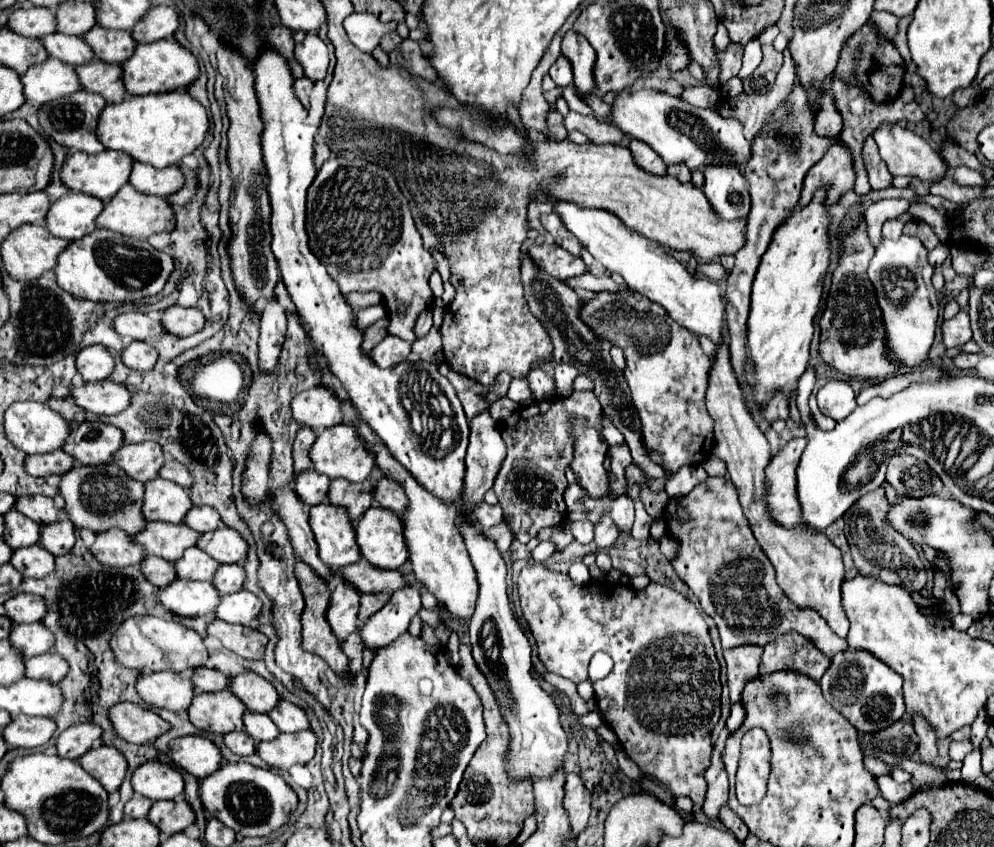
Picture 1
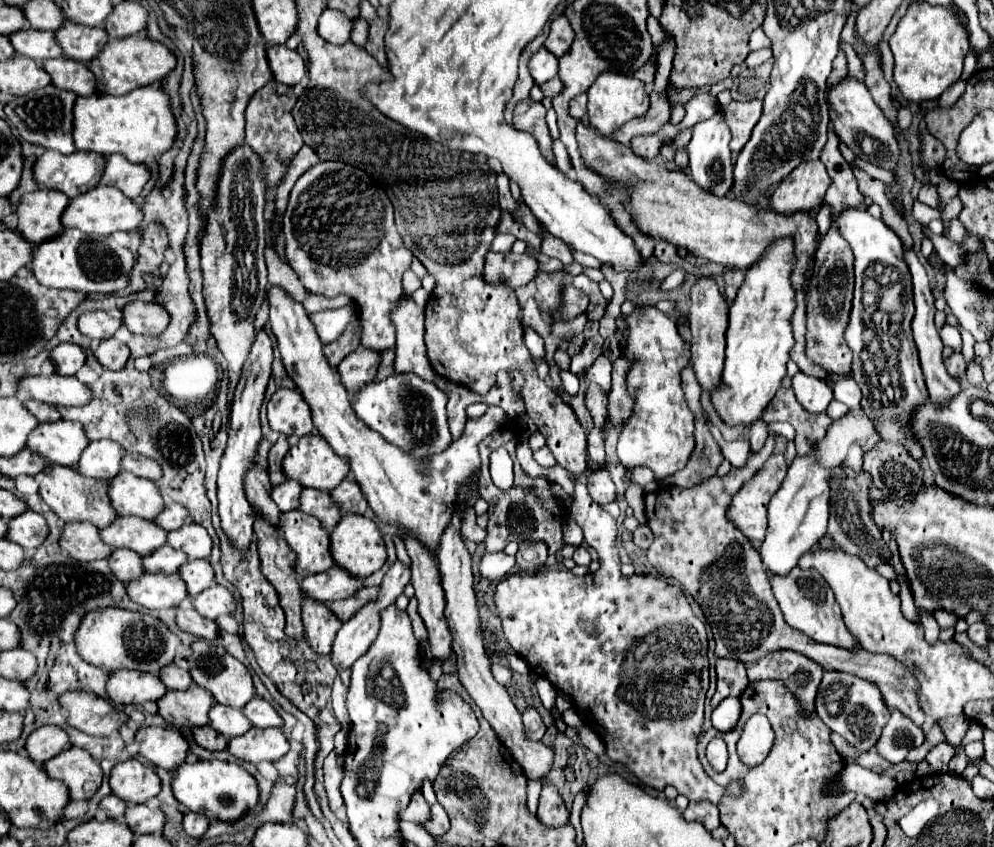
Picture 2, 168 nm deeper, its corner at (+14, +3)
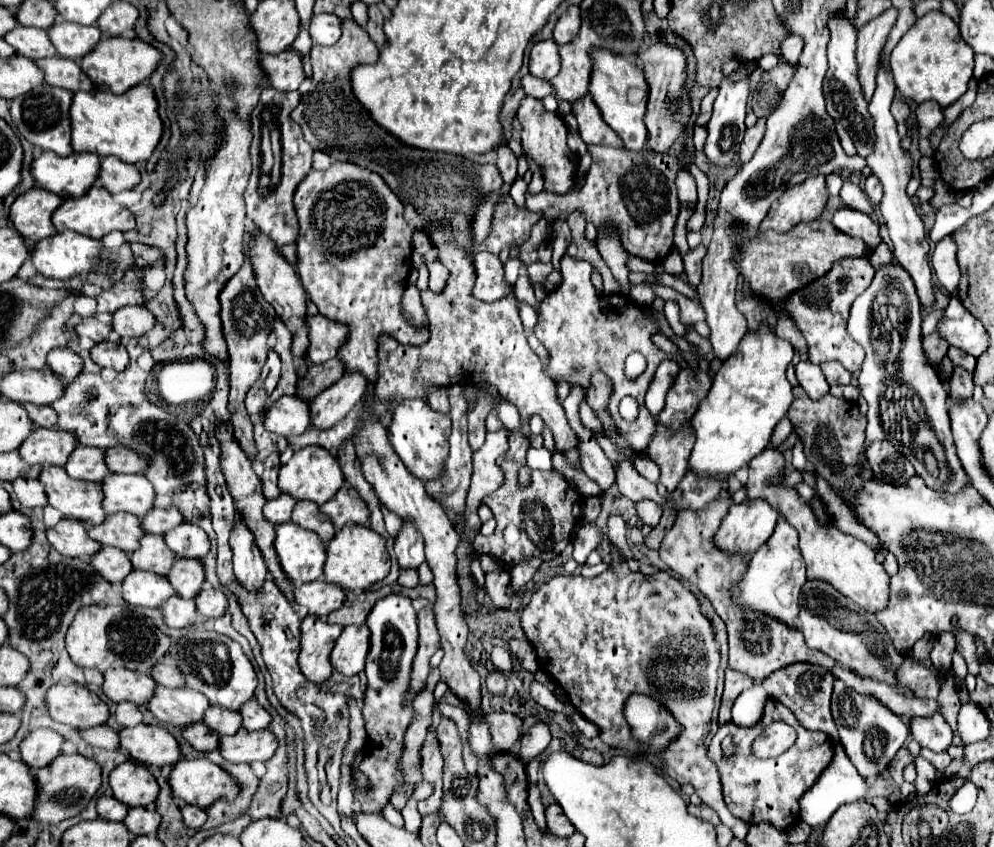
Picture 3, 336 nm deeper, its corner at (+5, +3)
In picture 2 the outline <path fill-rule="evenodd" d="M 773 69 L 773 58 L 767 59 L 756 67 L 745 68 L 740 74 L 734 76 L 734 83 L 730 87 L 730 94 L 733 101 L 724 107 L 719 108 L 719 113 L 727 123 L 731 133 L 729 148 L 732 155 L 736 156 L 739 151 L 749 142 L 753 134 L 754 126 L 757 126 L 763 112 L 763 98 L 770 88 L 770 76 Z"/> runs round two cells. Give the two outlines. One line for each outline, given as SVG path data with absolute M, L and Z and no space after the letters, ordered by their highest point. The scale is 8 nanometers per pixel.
M773 58L767 59L756 67L745 68L740 74L734 76L734 83L730 87L733 100L747 101L764 98L770 88L770 76L773 69Z
M763 98L747 101L733 100L730 104L719 108L719 113L731 133L729 148L732 155L739 154L746 142L749 142L754 126L757 126L762 112Z

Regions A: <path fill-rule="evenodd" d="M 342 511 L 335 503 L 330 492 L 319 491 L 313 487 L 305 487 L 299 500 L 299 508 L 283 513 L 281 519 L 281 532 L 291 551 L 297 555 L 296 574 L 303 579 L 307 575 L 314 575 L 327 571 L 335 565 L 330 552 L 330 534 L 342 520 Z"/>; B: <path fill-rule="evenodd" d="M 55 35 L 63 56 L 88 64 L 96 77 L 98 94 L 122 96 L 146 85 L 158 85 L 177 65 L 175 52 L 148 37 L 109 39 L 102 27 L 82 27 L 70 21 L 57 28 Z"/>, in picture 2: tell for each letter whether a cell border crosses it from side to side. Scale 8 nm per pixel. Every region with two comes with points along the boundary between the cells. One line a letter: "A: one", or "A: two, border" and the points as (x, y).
A: two, border (298, 508), (314, 516), (329, 534)
B: two, border (109, 39), (99, 51), (88, 63)

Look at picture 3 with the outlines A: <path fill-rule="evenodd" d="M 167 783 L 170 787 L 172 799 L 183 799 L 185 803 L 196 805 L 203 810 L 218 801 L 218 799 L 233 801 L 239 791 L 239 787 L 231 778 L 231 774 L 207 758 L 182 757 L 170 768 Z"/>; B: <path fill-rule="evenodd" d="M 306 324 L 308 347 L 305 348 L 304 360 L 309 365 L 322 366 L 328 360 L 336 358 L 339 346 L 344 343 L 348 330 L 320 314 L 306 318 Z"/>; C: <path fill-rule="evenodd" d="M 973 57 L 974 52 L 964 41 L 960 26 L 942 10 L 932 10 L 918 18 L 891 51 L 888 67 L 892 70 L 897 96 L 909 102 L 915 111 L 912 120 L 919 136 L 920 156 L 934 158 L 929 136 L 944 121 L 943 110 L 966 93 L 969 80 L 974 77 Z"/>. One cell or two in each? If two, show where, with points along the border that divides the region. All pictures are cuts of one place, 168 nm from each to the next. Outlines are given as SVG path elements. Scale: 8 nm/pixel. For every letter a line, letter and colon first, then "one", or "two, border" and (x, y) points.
A: one
B: one
C: two, border (913, 106), (925, 100), (934, 100), (943, 109)

